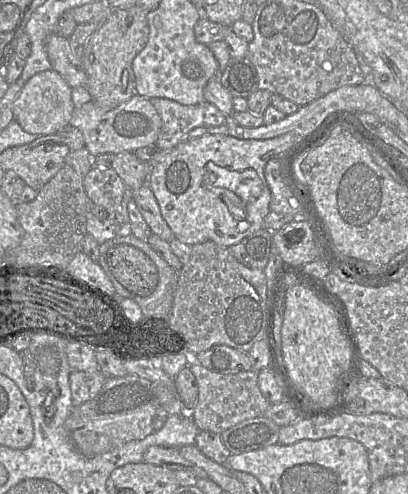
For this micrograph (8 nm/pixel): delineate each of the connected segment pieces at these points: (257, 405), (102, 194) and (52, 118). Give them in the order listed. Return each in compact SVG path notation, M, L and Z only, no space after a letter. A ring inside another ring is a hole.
M193 364L190 370L198 385L198 396L193 410L193 421L200 431L221 434L225 430L248 419L261 417L270 406L258 387L258 372L241 371L237 374L220 374L200 364Z
M93 166L84 176L83 185L91 202L97 206L102 206L107 211L107 217L104 220L99 220L92 212L87 213L87 233L92 235L98 244L117 236L132 234L127 205L133 198L133 192L126 186L118 174L112 168Z
M45 70L26 81L16 97L12 113L22 129L37 136L55 134L70 125L75 106L72 101L72 88L55 70Z

